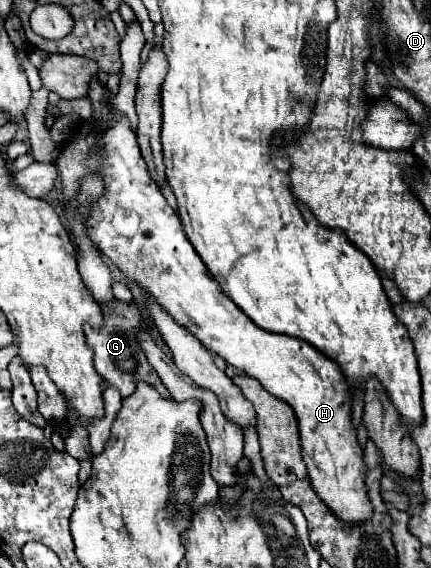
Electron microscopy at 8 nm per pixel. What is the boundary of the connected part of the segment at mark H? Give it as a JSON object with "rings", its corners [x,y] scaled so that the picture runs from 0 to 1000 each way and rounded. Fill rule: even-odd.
{"rings":[[[227,137],[209,144],[204,173],[213,180],[213,232],[190,246],[158,250],[130,282],[148,363],[162,366],[162,356],[176,356],[200,299],[237,306],[241,342],[204,363],[200,377],[213,426],[292,489],[316,496],[418,574],[455,592],[473,613],[515,627],[538,648],[594,665],[613,687],[677,715],[691,739],[698,799],[729,866],[794,919],[849,919],[858,912],[858,877],[840,835],[845,792],[826,775],[812,680],[789,644],[710,599],[599,577],[524,525],[432,419],[413,377],[390,363],[367,324],[348,313],[302,215],[283,204],[255,211],[265,197],[255,180],[241,180],[241,148]],[[213,257],[227,257],[232,278],[209,275]]]}

